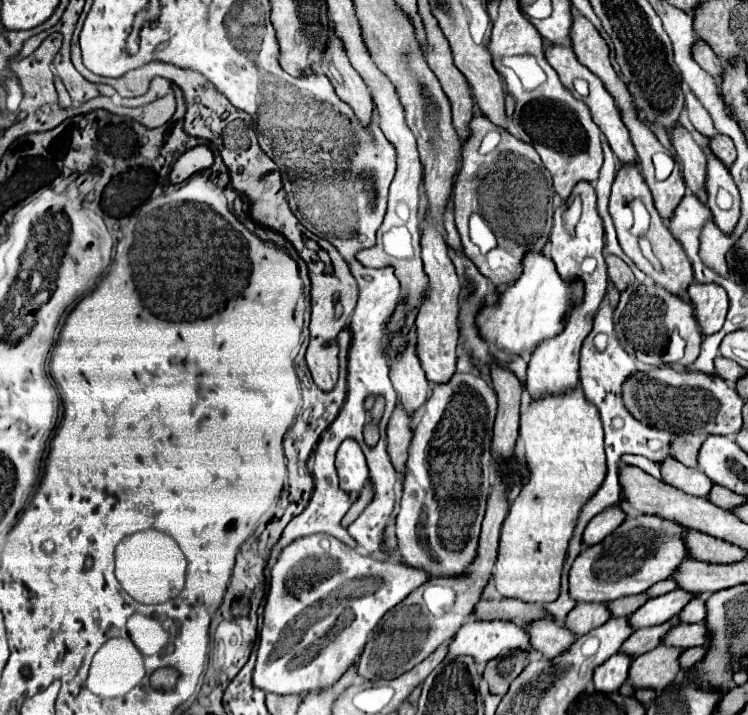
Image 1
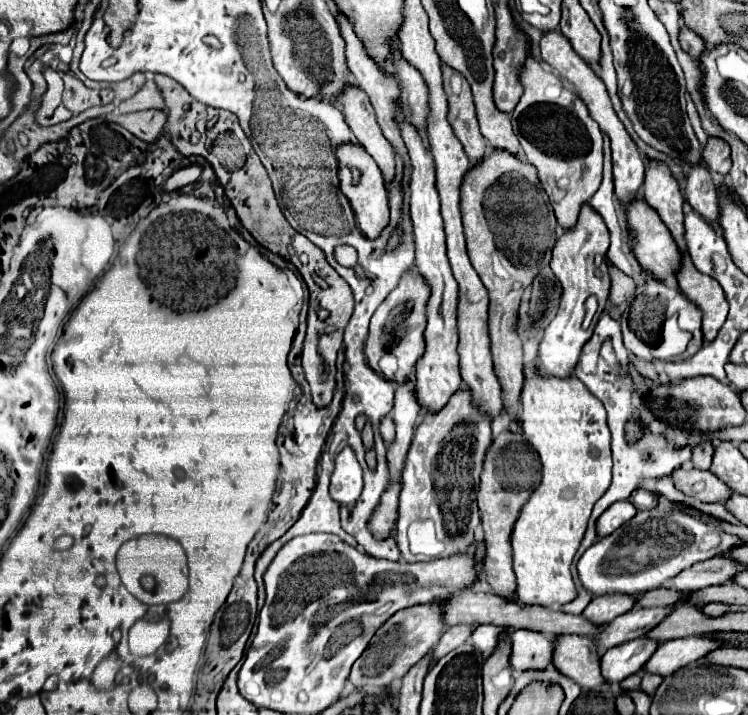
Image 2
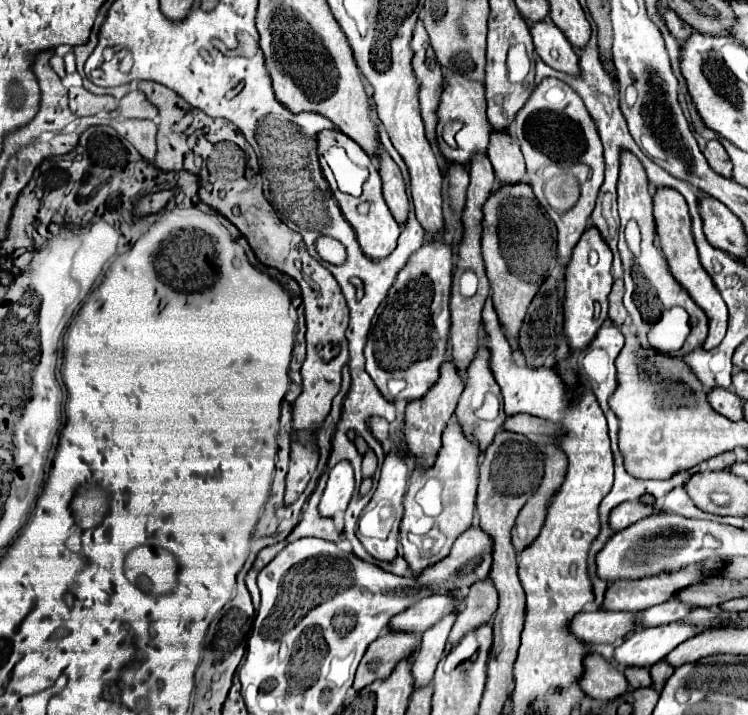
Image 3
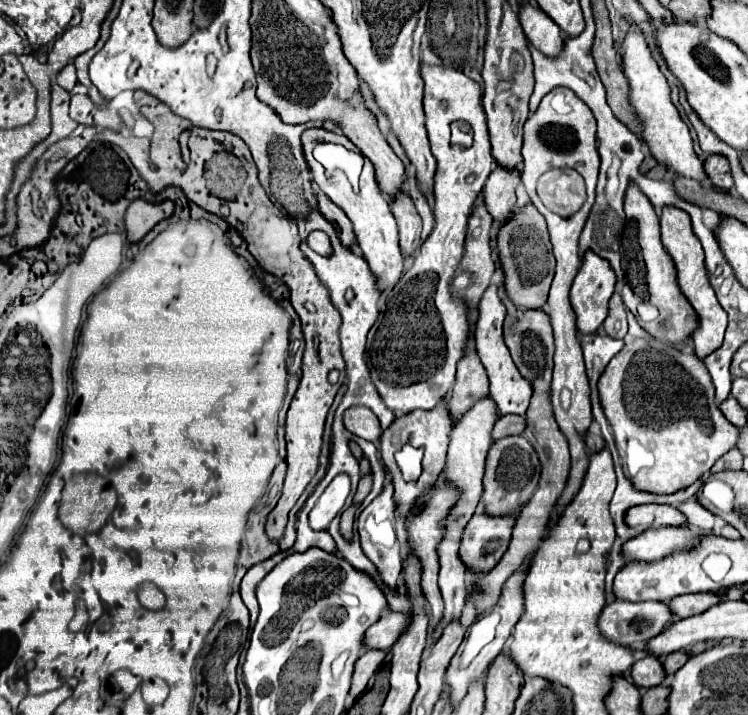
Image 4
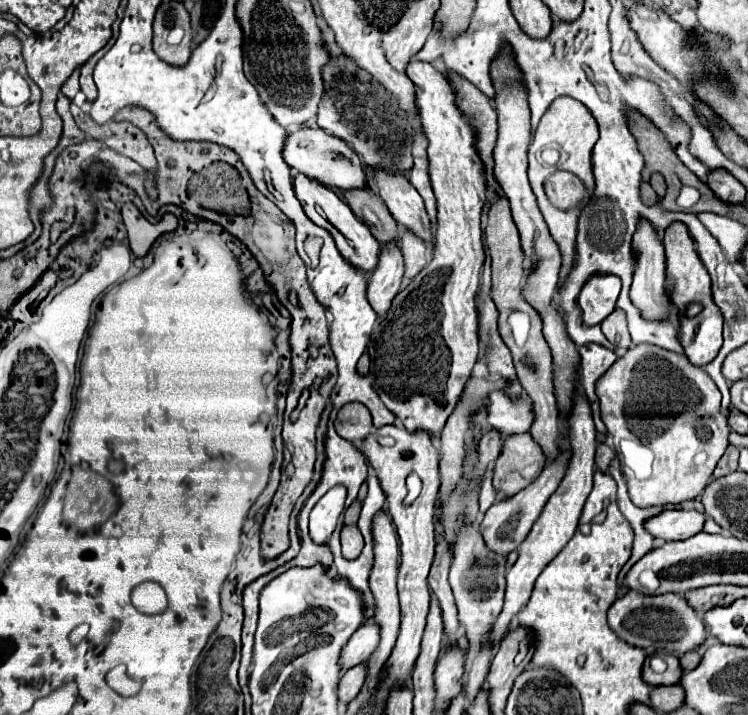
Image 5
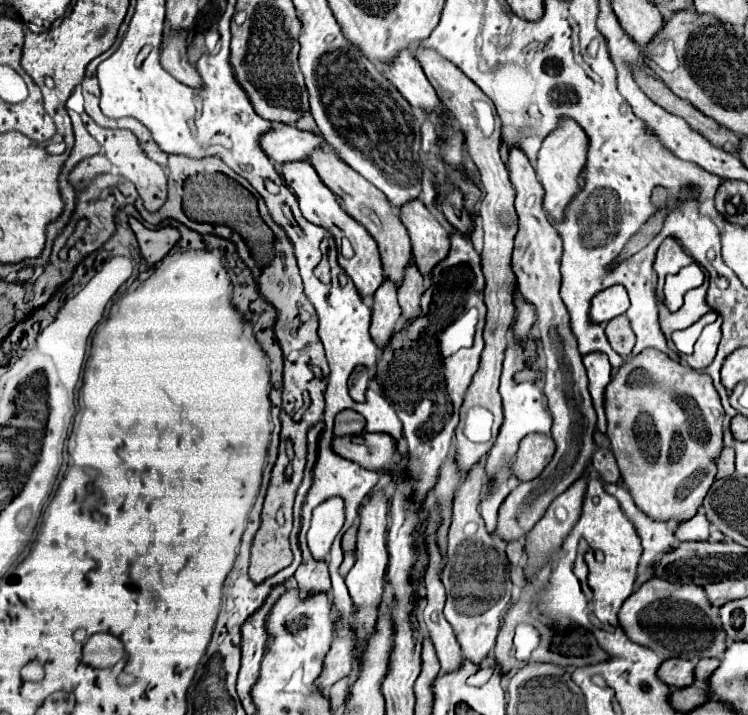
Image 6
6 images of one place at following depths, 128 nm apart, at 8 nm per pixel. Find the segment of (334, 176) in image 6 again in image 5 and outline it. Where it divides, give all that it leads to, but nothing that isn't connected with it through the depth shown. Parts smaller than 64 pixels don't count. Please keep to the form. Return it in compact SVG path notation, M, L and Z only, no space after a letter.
M366 188L366 190L360 190L360 192L344 194L344 198L350 204L352 212L362 222L375 228L374 236L376 236L378 242L396 240L396 222L390 216L388 208L384 206L384 202L380 200L380 196L376 192Z

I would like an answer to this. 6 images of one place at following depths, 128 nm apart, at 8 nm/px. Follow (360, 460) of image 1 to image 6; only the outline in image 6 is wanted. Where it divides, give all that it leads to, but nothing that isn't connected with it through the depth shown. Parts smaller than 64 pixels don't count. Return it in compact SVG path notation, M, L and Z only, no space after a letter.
M332 496L324 500L312 514L312 524L308 530L308 548L316 560L324 560L330 546L344 524L344 500Z

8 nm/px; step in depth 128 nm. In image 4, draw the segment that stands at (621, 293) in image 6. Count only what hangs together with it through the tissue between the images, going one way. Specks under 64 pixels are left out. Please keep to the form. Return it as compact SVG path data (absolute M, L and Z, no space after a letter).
M586 250L582 256L580 270L578 270L578 274L572 282L572 290L570 290L570 304L576 312L576 328L580 334L594 334L602 326L602 322L608 316L608 300L614 292L614 284L616 284L616 274L610 268L610 262L602 260L592 250Z

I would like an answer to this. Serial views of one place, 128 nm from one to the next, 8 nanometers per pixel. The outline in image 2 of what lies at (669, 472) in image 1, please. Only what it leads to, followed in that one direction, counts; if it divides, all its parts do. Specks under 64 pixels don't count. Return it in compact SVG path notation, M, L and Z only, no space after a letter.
M680 466L672 472L670 478L682 494L686 494L698 502L720 502L722 504L732 494L732 490L728 486L724 486L722 480L716 478L708 470Z

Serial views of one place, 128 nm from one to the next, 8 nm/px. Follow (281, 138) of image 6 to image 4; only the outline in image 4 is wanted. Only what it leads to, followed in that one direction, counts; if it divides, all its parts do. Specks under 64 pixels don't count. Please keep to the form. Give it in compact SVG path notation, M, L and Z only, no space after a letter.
M310 128L310 130L304 132L302 138L304 138L304 156L308 158L308 166L310 166L312 174L314 174L314 180L316 180L318 188L320 188L326 196L330 196L330 200L332 200L336 206L344 208L346 216L348 216L350 222L354 224L356 242L358 242L358 246L360 246L360 250L362 250L362 254L364 254L370 270L372 270L372 272L376 274L376 278L378 278L378 286L380 286L382 290L386 290L388 286L392 286L392 284L398 280L398 276L400 276L400 272L402 272L402 268L404 268L404 256L402 256L402 250L400 250L400 246L398 246L398 226L396 226L396 220L394 220L394 216L392 216L392 212L390 212L390 202L382 196L382 190L380 190L380 186L376 184L376 174L374 174L372 162L366 160L366 164L364 164L364 174L360 176L360 192L354 194L352 188L350 188L350 184L348 184L342 176L336 176L336 178L328 176L326 168L324 168L320 162L314 160L312 150L314 150L314 146L320 144L320 142L334 142L334 144L342 144L342 146L352 148L352 150L358 150L358 148L356 148L344 134L338 134L338 132L326 130L326 128Z

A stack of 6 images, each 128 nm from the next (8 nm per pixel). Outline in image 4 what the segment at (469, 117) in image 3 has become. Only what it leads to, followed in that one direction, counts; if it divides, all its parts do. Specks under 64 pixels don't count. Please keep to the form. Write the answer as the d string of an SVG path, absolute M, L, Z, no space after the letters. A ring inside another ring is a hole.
M422 64L422 78L424 78L424 112L426 112L426 130L432 146L432 154L438 162L436 178L434 178L434 218L436 226L432 234L424 240L420 246L412 266L402 272L400 280L386 290L380 296L378 308L378 320L368 332L368 348L366 348L366 360L372 374L372 382L378 388L384 404L398 412L406 414L416 408L434 408L440 398L444 398L454 382L456 374L456 362L462 356L464 340L468 336L468 320L464 316L464 304L460 300L454 300L448 292L448 284L452 276L458 270L462 252L464 252L464 236L466 236L466 222L472 212L472 206L478 198L478 194L484 188L484 182L492 168L496 166L496 160L492 156L490 148L490 136L486 128L486 116L482 106L482 86L468 78L462 70L454 68L442 68L442 66L428 66ZM454 120L466 120L470 126L470 132L474 132L474 144L468 150L462 150L458 146L450 146L450 122ZM420 300L432 300L432 310L420 310Z

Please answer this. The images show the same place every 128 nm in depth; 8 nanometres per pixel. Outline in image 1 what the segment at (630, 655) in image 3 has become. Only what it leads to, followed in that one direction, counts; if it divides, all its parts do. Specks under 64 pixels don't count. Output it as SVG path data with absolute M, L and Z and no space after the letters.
M614 654L604 664L594 670L594 686L598 692L618 692L626 682L632 658L624 654Z

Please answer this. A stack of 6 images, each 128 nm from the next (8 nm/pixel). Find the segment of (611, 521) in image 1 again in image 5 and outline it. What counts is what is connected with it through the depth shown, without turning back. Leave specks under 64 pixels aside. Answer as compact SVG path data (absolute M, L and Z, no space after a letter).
M662 510L660 514L648 518L644 528L652 532L652 536L662 540L686 540L702 530L706 516L696 510Z

